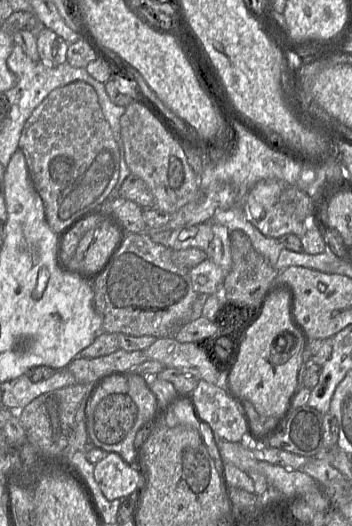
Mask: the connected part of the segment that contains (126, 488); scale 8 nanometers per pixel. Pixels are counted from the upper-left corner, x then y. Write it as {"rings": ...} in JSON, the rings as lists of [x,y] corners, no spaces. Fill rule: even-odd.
{"rings":[[[114,452],[94,465],[94,478],[109,501],[137,495],[145,480],[142,464],[130,465]]]}

